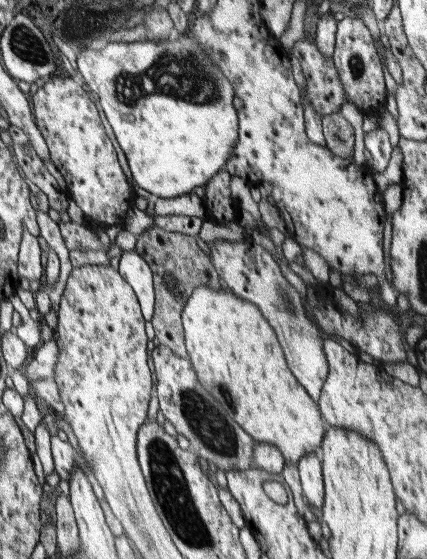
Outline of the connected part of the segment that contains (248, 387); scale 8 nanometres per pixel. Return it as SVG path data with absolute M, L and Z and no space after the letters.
M199 286L191 292L183 306L181 324L185 330L187 360L191 360L199 384L221 404L221 408L225 408L233 422L237 422L257 444L275 446L283 454L285 464L295 466L303 456L319 454L319 446L325 436L319 406L287 370L277 336L255 304L221 288L209 290Z

